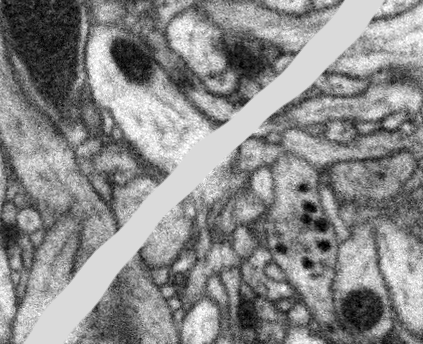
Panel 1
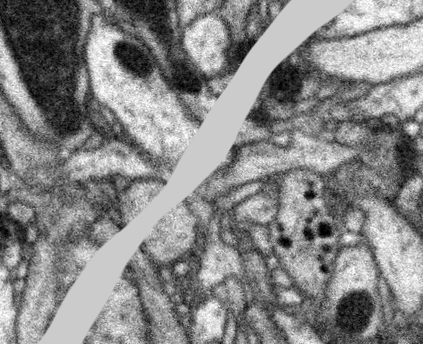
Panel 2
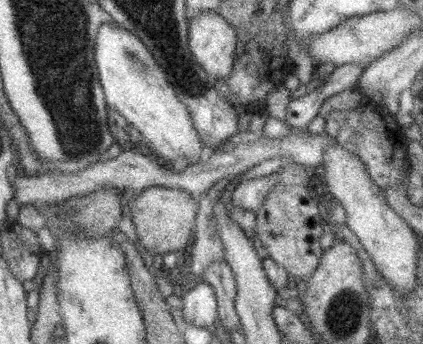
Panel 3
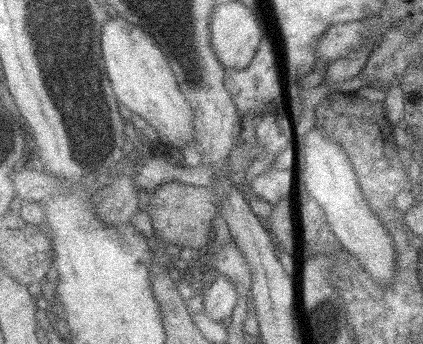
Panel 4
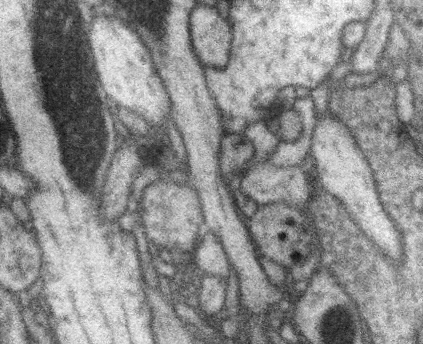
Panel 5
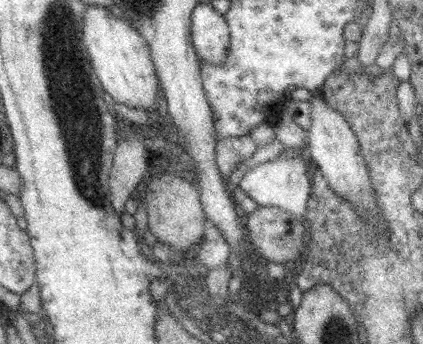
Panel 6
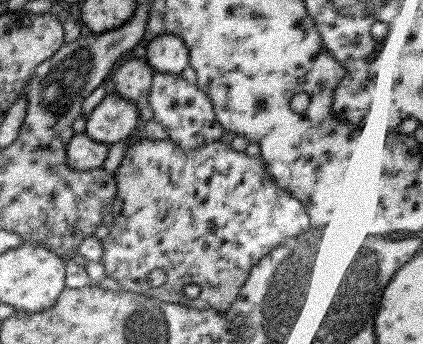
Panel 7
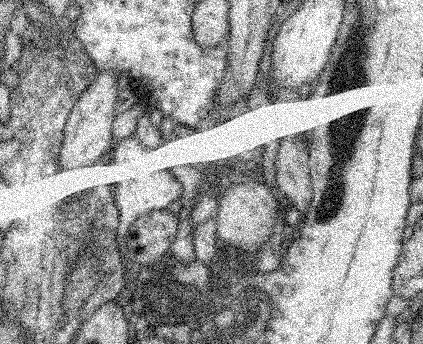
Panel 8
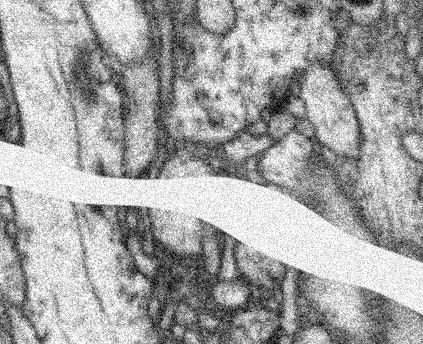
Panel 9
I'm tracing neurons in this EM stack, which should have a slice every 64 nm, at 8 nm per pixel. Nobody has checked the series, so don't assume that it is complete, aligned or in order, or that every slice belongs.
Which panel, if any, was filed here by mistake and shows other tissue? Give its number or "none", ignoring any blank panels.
7

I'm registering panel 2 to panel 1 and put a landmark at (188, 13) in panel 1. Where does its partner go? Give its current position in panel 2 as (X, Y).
(201, 23)

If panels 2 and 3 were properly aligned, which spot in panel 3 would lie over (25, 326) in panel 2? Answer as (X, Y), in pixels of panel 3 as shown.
(38, 336)

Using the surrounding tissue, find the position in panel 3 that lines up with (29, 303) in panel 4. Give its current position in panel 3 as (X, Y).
(21, 305)

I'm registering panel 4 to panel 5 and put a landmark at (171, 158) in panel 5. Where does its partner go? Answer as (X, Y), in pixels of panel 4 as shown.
(181, 156)

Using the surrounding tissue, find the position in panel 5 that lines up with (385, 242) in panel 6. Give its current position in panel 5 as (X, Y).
(385, 242)

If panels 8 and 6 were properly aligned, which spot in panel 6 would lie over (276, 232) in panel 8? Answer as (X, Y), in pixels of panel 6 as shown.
(148, 223)

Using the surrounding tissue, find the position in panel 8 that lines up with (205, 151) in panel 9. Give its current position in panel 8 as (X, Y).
(224, 175)

